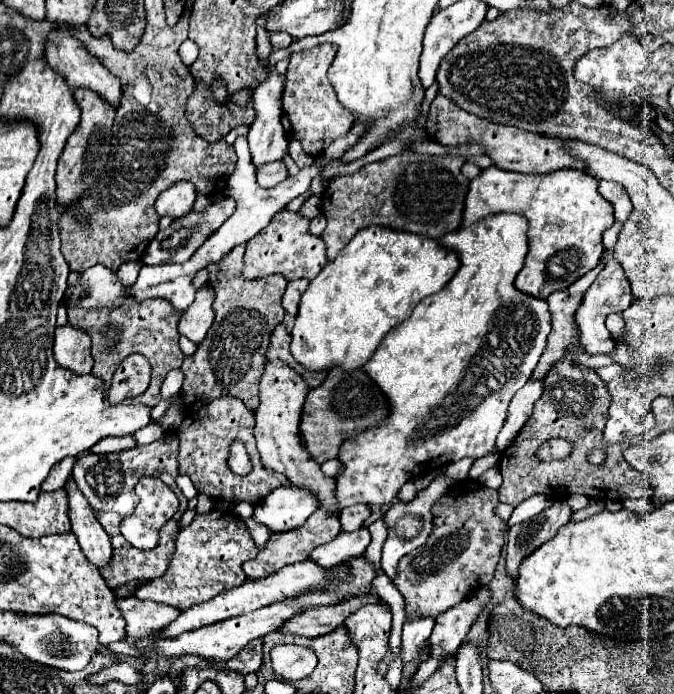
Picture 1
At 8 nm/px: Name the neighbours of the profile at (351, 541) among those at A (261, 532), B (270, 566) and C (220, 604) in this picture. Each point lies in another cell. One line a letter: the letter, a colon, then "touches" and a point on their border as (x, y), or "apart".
A: apart
B: touches (324, 543)
C: touches (320, 565)

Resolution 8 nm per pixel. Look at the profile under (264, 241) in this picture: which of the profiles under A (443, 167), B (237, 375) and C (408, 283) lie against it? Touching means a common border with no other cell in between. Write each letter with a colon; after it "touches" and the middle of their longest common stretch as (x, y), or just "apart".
A: touches (325, 247)
B: touches (269, 275)
C: touches (319, 271)

